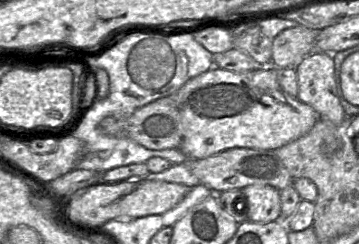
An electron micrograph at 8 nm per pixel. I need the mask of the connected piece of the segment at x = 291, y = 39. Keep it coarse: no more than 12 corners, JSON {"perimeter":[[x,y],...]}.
{"perimeter":[[303,25],[273,38],[271,64],[294,68],[314,52],[321,30]]}

